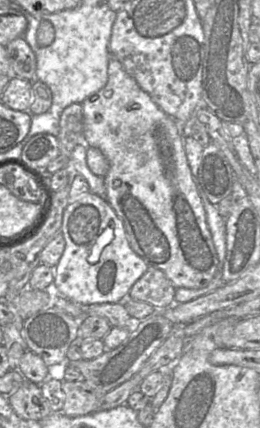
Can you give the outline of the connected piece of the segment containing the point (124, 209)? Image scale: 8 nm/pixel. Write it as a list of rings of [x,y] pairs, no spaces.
[[[111,55],[107,84],[86,98],[82,107],[84,144],[99,149],[109,163],[104,177],[106,200],[123,222],[130,247],[149,266],[161,270],[176,289],[206,287],[216,274],[218,256],[177,121],[161,110]]]

